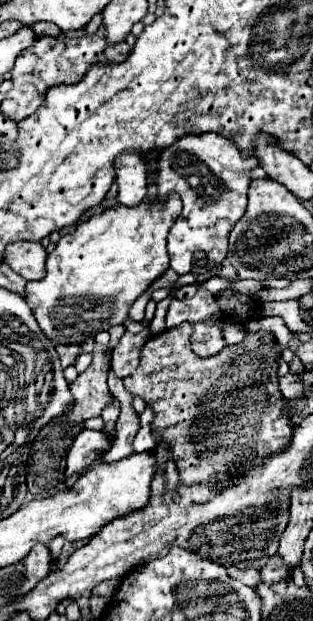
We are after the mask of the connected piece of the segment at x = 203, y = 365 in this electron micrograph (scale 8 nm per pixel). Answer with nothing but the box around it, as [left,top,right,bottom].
[125,322,291,484]

